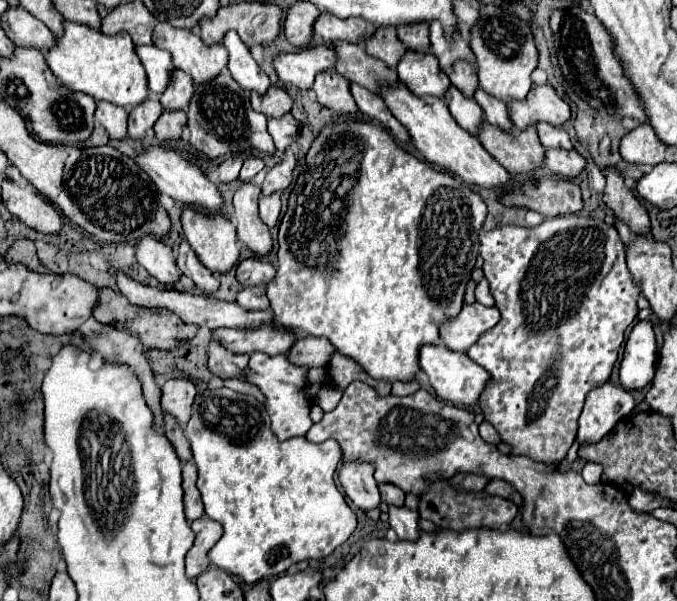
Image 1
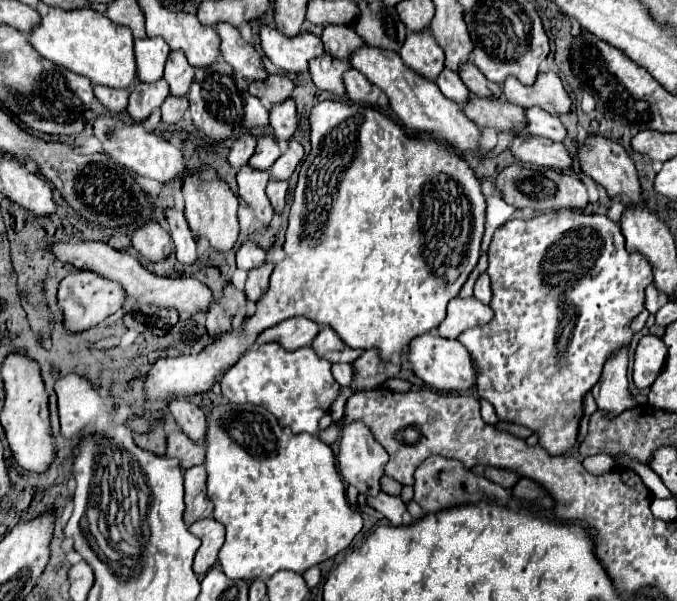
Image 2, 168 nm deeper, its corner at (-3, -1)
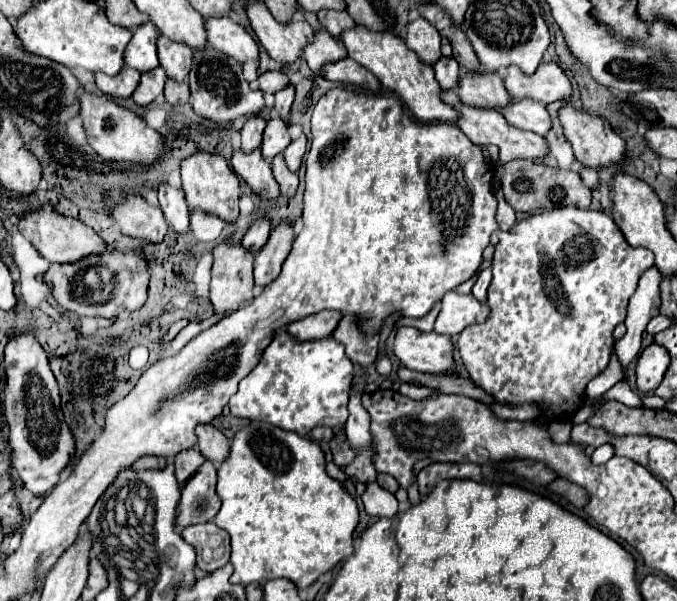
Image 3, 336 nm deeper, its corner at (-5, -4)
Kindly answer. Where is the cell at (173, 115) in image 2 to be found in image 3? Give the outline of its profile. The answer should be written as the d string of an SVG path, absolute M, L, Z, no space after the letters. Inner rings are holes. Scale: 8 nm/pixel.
M168 79L166 83L166 89L164 89L164 99L166 103L170 105L184 105L190 97L190 91L188 91L188 83L182 81L182 83L176 83L172 79Z

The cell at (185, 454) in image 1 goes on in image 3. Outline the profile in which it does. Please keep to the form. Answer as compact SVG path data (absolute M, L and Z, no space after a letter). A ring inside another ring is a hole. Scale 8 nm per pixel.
M194 447L192 449L186 449L184 453L178 453L174 457L174 467L176 467L176 479L178 479L178 483L180 485L186 483L186 479L190 479L204 461L206 459Z

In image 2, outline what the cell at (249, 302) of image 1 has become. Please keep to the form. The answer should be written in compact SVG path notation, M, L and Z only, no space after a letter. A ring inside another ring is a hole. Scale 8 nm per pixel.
M266 262L264 266L258 266L258 268L252 268L248 272L248 278L246 278L246 296L250 302L256 302L268 288L268 278L272 274L272 268L274 264L272 262Z

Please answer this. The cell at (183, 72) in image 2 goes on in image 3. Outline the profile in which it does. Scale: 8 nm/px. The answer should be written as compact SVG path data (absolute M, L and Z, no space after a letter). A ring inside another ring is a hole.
M168 37L158 39L158 59L166 75L174 81L184 81L190 73L192 49L184 43L174 43Z

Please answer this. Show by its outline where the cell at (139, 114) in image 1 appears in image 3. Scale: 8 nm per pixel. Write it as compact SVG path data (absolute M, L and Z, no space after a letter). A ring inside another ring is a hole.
M162 67L144 73L142 79L140 79L138 89L136 89L134 95L132 95L134 103L140 105L140 107L146 107L146 105L150 105L152 101L156 101L156 99L164 93L166 79L168 79L168 77L166 77L166 73L164 73Z

